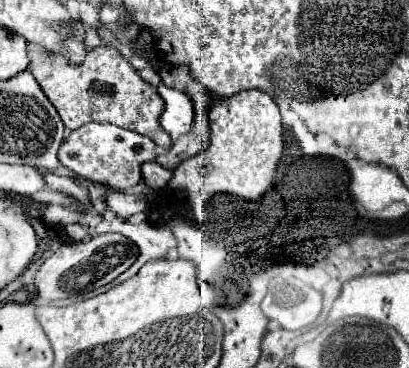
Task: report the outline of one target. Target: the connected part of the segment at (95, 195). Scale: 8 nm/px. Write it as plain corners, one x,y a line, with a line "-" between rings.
72,177
74,181
76,181
76,185
80,185
86,193
88,193
88,197
90,197
90,203
92,205
96,205
98,201
104,201
104,197
108,195
108,191
110,191
110,187
108,185
102,185
102,183
94,183
94,181
90,181
90,179
82,179
82,177

